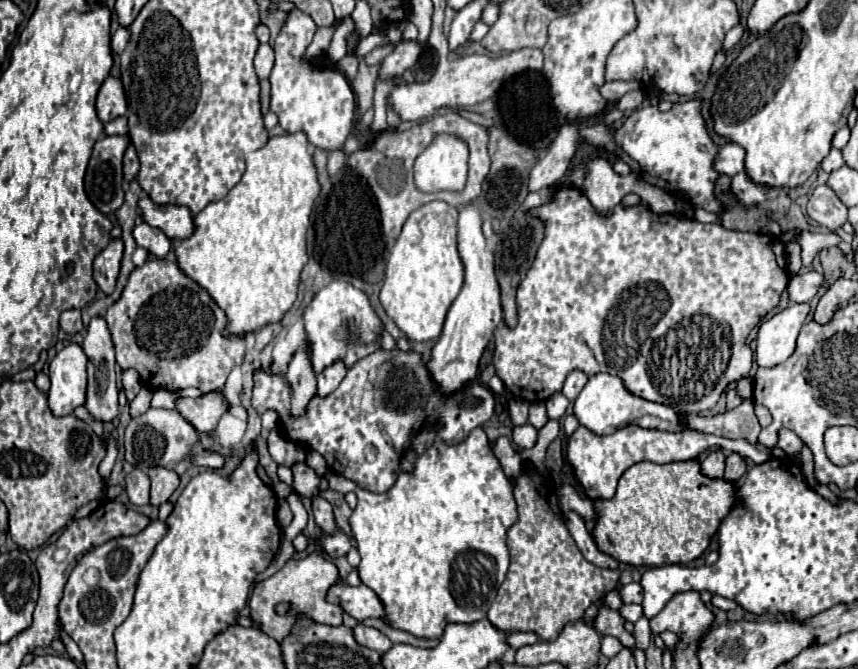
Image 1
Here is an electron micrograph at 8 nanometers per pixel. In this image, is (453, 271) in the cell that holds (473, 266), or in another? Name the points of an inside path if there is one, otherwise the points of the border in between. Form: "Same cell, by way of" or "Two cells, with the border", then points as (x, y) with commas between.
Two cells, with the border (435, 341), (437, 341), (442, 333), (446, 314), (452, 302), (458, 297), (464, 285), (464, 265), (462, 260), (460, 260), (458, 248)

